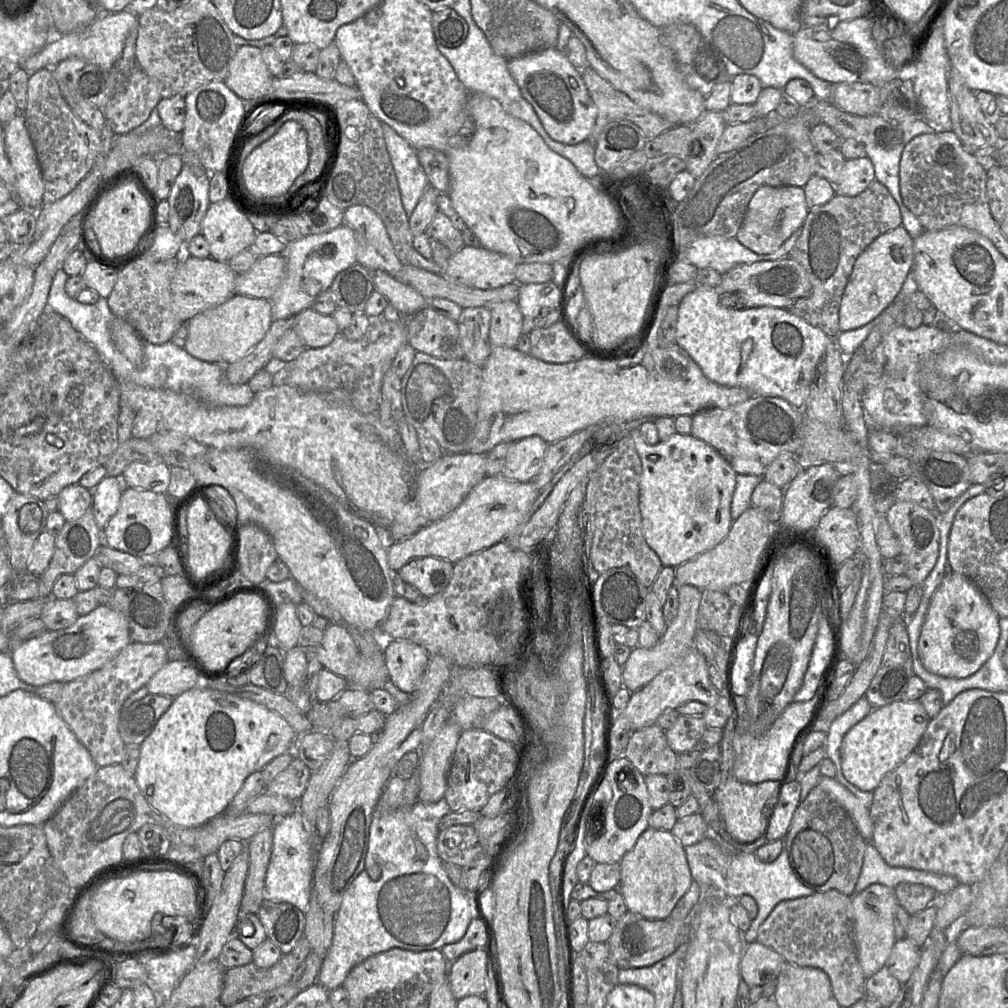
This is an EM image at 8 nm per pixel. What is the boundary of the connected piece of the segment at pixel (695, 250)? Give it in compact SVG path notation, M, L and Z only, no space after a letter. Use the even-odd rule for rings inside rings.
M802 229L796 230L776 251L765 255L754 253L736 238L701 237L689 245L684 259L698 269L712 268L723 275L738 264L772 261L788 256L801 232Z

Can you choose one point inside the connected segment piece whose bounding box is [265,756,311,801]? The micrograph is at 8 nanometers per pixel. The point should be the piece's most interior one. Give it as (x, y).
(290, 783)

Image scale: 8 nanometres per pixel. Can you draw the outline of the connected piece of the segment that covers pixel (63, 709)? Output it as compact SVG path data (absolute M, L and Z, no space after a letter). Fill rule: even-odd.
M130 642L102 668L64 684L54 706L98 767L122 762L125 744L118 731L122 706L129 695L146 686L167 662L167 649L163 643Z

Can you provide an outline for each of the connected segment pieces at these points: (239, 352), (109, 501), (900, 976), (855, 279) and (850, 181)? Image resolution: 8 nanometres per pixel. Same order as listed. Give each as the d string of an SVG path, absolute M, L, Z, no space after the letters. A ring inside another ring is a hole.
M234 294L224 303L205 310L183 323L187 324L188 329L188 336L183 348L194 358L227 366L244 358L263 339L272 322L271 303L268 299Z
M108 475L92 491L93 515L102 531L118 511L122 491L121 478Z
M909 938L896 940L885 967L902 985L905 984L916 968L921 954L921 946Z
M900 225L878 236L856 259L839 308L839 330L862 327L878 317L893 301L914 264L913 238Z
M868 157L848 159L841 171L840 181L835 186L835 194L856 196L875 180L874 166Z

